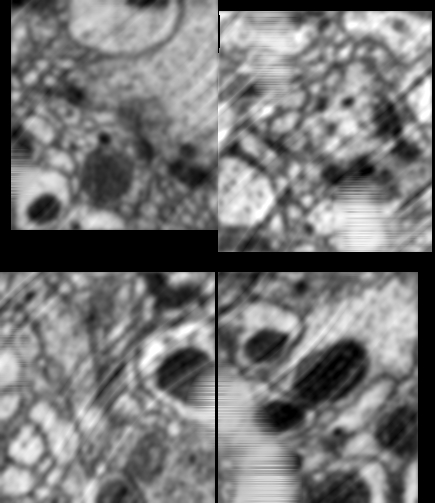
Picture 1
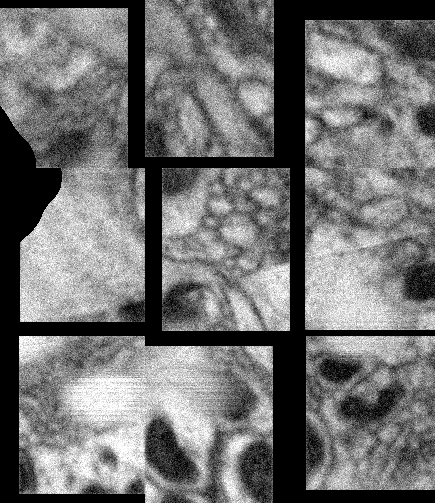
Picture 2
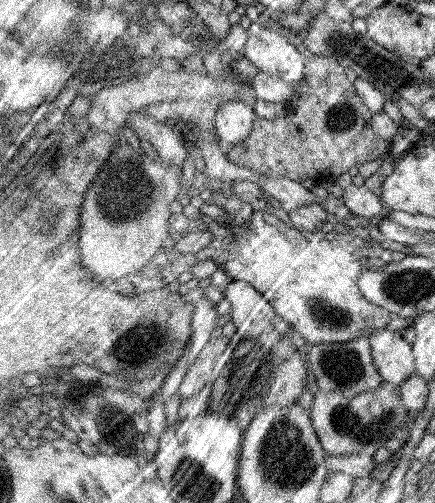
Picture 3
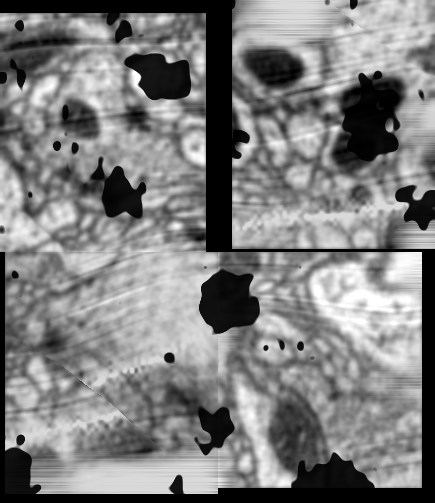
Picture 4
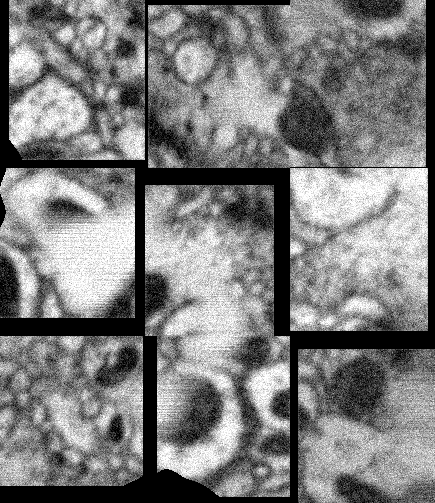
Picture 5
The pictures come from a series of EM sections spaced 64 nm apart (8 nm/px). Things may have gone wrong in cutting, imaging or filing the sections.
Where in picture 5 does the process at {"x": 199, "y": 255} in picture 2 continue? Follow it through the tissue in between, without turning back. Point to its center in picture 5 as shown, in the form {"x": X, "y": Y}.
{"x": 154, "y": 267}

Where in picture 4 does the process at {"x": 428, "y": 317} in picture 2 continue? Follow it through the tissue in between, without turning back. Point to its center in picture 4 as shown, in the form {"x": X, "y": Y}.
{"x": 275, "y": 141}

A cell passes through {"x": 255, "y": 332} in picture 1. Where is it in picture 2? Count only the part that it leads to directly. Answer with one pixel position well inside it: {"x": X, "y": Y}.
{"x": 432, "y": 280}

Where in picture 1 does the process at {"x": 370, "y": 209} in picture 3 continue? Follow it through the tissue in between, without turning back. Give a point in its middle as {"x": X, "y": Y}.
{"x": 327, "y": 218}

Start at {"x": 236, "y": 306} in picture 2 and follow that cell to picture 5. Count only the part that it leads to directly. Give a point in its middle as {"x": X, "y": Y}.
{"x": 192, "y": 316}

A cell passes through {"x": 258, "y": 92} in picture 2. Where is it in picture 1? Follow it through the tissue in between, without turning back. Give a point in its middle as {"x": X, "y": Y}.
{"x": 28, "y": 448}

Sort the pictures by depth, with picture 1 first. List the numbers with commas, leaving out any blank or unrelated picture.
1, 5, 4, 3, 2

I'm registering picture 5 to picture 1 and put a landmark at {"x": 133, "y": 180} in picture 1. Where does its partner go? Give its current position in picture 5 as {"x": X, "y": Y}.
{"x": 390, "y": 391}

